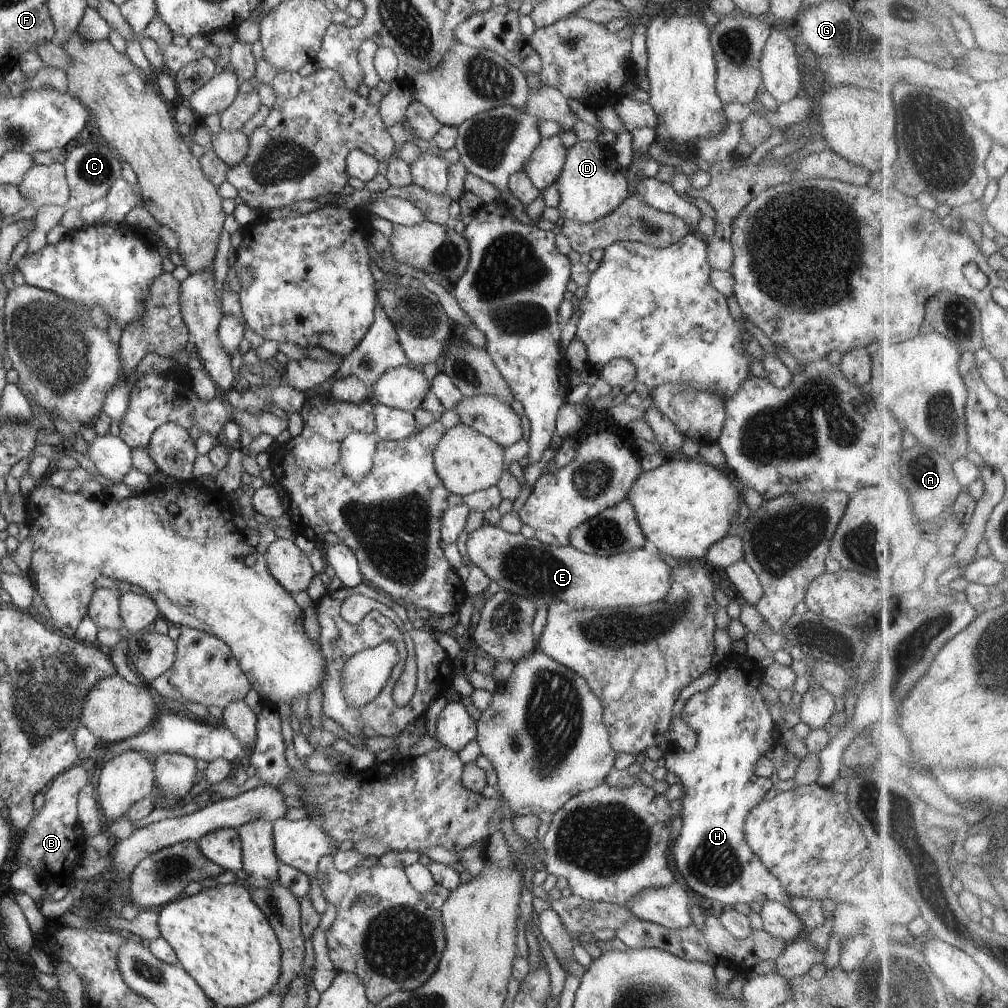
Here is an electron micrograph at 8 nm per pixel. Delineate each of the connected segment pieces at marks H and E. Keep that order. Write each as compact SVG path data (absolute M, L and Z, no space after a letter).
M735 652L728 654L727 657L720 661L717 666L719 674L716 684L710 686L710 688L708 688L705 692L692 696L692 698L686 702L684 710L682 710L682 720L686 722L686 726L690 726L690 730L694 730L694 733L698 734L698 742L696 742L694 750L691 752L679 749L670 751L669 749L664 748L664 766L670 774L678 776L678 780L680 780L680 784L684 786L685 791L684 796L680 798L680 801L682 801L682 810L680 810L682 827L680 829L680 834L677 836L676 844L674 844L674 848L671 848L670 852L670 854L672 854L672 860L674 860L674 866L678 868L678 872L682 874L682 878L684 878L684 882L686 882L686 886L688 886L690 890L697 892L703 898L708 898L710 900L714 900L714 902L724 904L725 908L732 908L735 904L750 905L752 902L764 903L766 900L780 902L781 904L788 906L788 902L790 902L791 898L783 890L782 884L770 873L770 870L764 867L760 858L757 858L756 854L752 852L752 848L750 848L750 844L748 844L746 834L744 833L746 818L748 818L750 810L752 810L752 808L756 808L756 806L762 802L764 796L773 790L772 781L769 778L761 779L756 776L754 766L758 759L766 753L766 750L769 750L771 747L775 747L780 742L781 738L781 732L776 729L776 722L774 722L774 718L770 716L770 710L768 710L768 706L766 706L766 700L758 690L758 687L761 685L762 670L753 668L752 664L753 661L748 657L741 656L741 654L737 654Z
M489 523L472 530L466 540L467 563L476 565L501 590L528 598L537 608L560 600L575 610L638 608L660 602L672 588L672 568L650 546L615 556L586 554L572 546L550 546L537 539L510 534Z

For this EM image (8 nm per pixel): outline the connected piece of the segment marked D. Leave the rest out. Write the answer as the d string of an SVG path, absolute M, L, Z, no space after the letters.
M597 140L580 141L567 150L567 158L560 177L555 181L560 192L559 212L561 218L583 224L596 222L611 214L628 197L627 169L616 161L610 147L600 146Z

